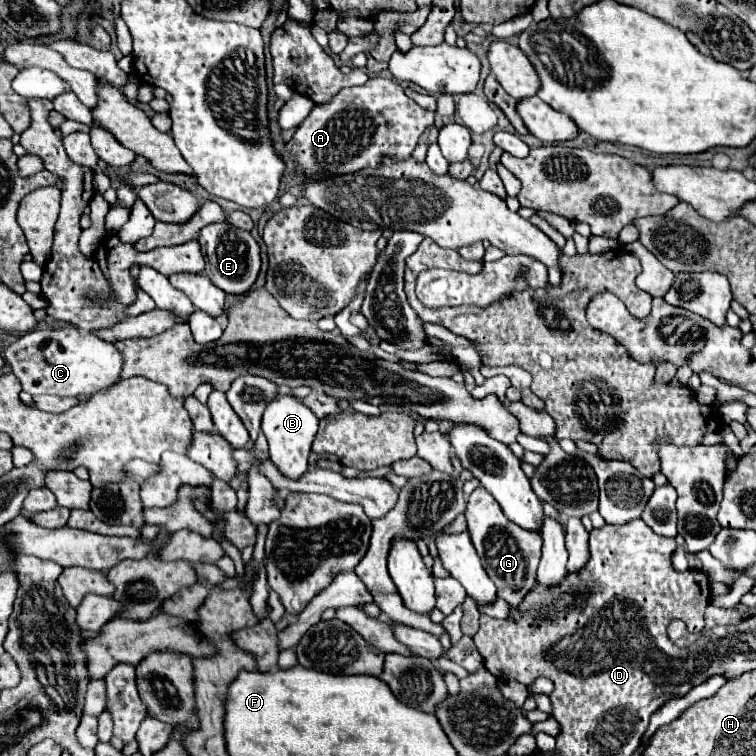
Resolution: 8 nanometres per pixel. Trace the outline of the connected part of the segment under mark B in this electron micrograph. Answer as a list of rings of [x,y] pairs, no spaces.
[[[278,393],[264,411],[262,417],[262,431],[268,439],[268,447],[270,447],[270,459],[272,463],[280,469],[280,473],[284,473],[286,477],[298,479],[302,473],[306,473],[308,469],[308,455],[312,449],[312,441],[316,437],[318,431],[318,417],[294,395],[290,393]]]

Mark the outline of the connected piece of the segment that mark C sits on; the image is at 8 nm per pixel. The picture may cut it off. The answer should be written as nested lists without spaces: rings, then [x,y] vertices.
[[[78,327],[60,329],[34,329],[18,341],[6,345],[4,357],[18,377],[22,389],[30,395],[78,395],[88,397],[100,389],[110,387],[120,377],[122,355],[112,343],[96,339],[94,333],[80,331]]]

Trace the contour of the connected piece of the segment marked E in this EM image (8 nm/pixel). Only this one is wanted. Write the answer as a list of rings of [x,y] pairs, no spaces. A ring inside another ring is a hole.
[[[212,223],[200,231],[200,251],[206,259],[204,275],[226,293],[240,295],[252,287],[260,271],[260,247],[248,231],[230,227],[230,223]]]

